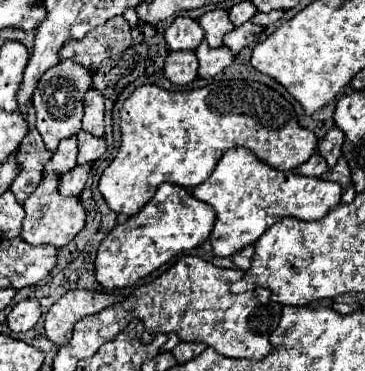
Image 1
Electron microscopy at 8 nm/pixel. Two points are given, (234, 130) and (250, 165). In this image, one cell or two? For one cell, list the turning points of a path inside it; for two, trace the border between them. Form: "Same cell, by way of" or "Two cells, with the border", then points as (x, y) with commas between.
Two cells, with the border (199, 185), (212, 175), (218, 161), (221, 161), (222, 155), (232, 147), (244, 146), (251, 149), (258, 159), (264, 160), (274, 169), (296, 171)

